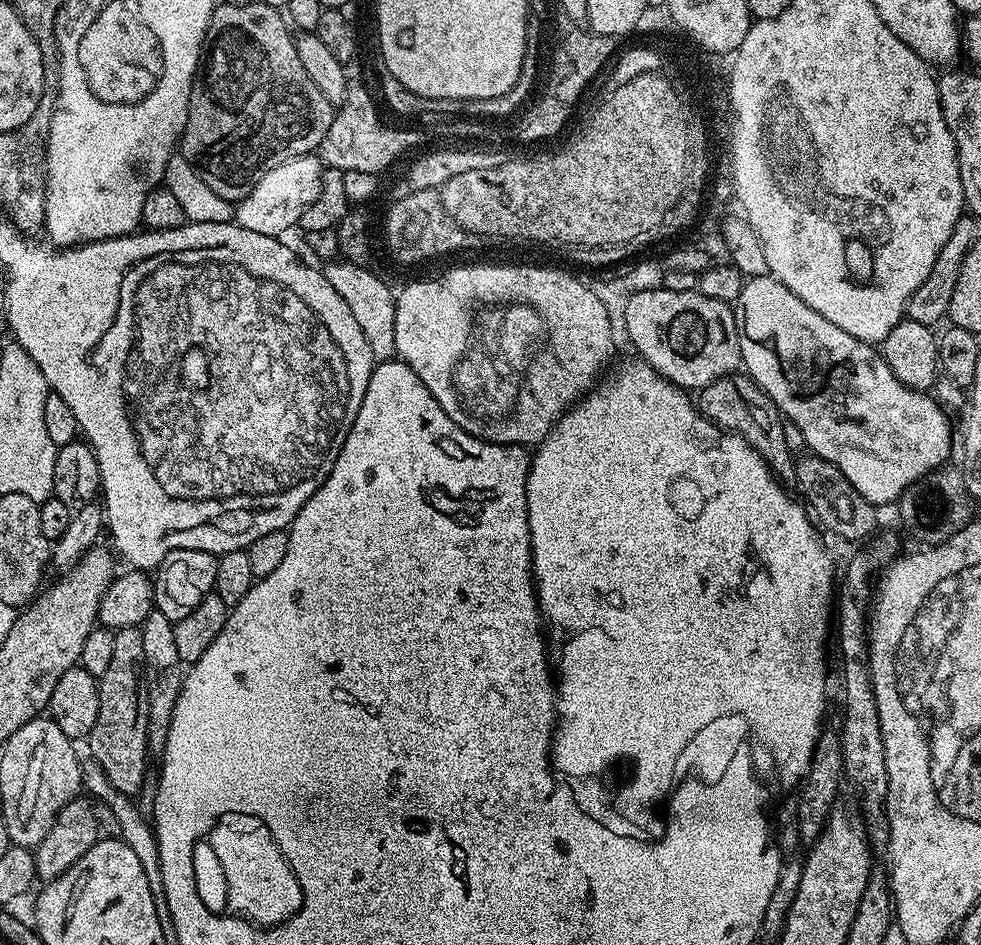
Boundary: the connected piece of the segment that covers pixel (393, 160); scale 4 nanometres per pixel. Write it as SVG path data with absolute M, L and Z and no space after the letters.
M349 83L342 96L330 130L320 143L318 155L321 161L333 171L366 172L379 175L380 172L396 164L408 144L417 142L417 135L407 135L405 126L394 128L384 124L371 94L360 84Z

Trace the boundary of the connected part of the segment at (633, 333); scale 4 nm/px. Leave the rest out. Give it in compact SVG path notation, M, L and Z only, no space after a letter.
M661 286L634 292L628 300L622 327L640 351L639 359L685 390L710 386L718 378L733 375L742 364L735 311L725 301L706 298L698 290L679 292Z

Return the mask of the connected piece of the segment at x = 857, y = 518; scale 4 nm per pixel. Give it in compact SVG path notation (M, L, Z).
M806 454L804 458L799 457L794 482L801 492L799 495L805 499L822 528L824 526L828 531L846 540L858 540L857 542L865 541L877 531L878 516L875 505L866 502L854 490L849 479L831 462L813 454Z

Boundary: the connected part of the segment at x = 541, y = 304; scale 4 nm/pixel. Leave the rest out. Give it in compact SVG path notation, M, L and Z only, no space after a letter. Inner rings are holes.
M529 262L509 263L464 264L461 268L452 268L449 272L434 277L433 280L416 280L413 284L406 285L396 296L396 313L394 314L396 356L411 366L414 374L418 374L418 378L426 386L426 390L430 390L438 406L446 410L448 417L463 432L469 432L470 435L477 436L479 440L485 440L491 444L536 446L551 432L553 426L577 400L587 396L596 387L602 373L613 363L612 351L616 348L615 342L612 341L614 321L608 316L606 307L602 306L602 302L598 300L594 288L588 284L584 285L578 277L563 272L563 267L541 266L539 263Z

